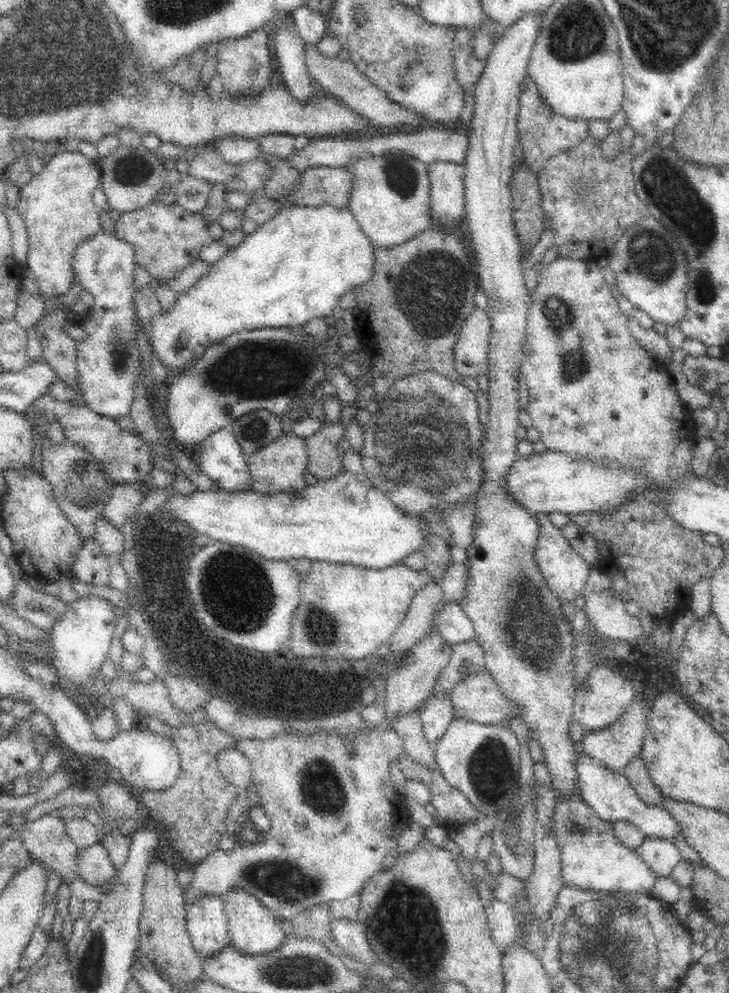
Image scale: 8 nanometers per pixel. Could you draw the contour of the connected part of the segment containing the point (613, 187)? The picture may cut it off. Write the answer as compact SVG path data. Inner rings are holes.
M588 133L586 140L580 146L576 146L568 152L562 152L550 160L538 178L542 207L546 213L544 226L553 230L555 242L552 242L552 245L561 246L560 254L572 257L572 259L594 261L602 257L607 258L626 227L634 221L650 215L650 211L638 198L635 191L630 149L626 151L625 155L620 152L614 160L605 160L600 147L601 145L592 144ZM548 218L551 218L551 223L546 221Z

